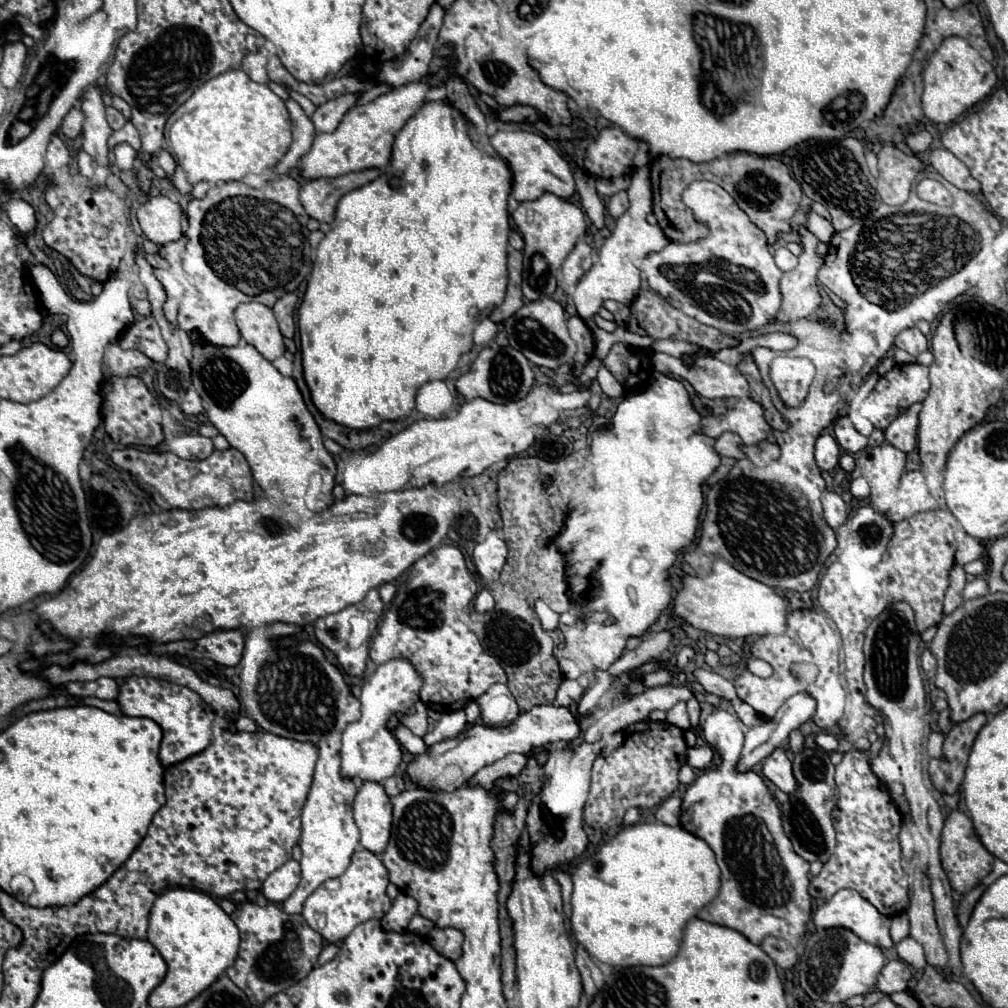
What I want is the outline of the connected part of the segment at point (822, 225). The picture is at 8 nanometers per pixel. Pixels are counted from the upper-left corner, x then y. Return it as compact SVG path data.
M809 212L807 230L813 232L813 234L815 234L819 240L823 240L823 242L829 242L831 236L835 234L835 228L831 226L831 222L827 222L825 218L821 218L821 216L815 214L815 212Z

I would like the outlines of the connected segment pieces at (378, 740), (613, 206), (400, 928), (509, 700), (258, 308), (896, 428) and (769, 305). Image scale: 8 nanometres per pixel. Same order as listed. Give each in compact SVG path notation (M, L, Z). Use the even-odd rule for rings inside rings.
M389 660L381 664L375 674L365 682L361 692L361 718L353 724L349 724L343 732L343 746L341 746L341 776L355 780L361 778L361 782L383 782L385 778L391 778L397 772L397 766L401 762L401 750L397 738L387 730L387 718L391 714L405 714L417 700L419 700L419 688L421 680L415 668L407 660Z
M617 192L617 194L611 196L609 202L607 202L607 214L613 216L613 218L619 218L619 216L627 210L627 204L629 204L627 192Z
M399 894L393 900L391 910L383 916L381 926L385 932L397 932L397 934L407 932L407 924L409 924L413 914L417 914L417 902L411 896Z
M493 684L475 702L481 708L481 720L485 726L509 726L519 716L515 698L505 684Z
M259 302L239 304L235 310L235 324L243 340L251 344L263 358L273 362L275 358L283 356L283 336L273 312L267 306Z
M913 404L905 410L905 414L899 414L885 430L885 440L889 444L893 444L895 448L903 450L903 452L911 452L915 446L917 446L917 426L919 426L919 410L921 410L921 404Z
M709 180L691 182L683 190L681 198L693 211L694 218L709 229L709 236L699 238L697 242L691 244L667 244L661 252L639 260L637 264L641 276L647 280L649 288L661 294L663 298L671 298L677 304L677 308L687 316L699 320L701 324L713 326L725 334L735 334L735 332L741 334L745 330L753 332L765 326L767 322L771 322L775 318L775 312L779 310L781 270L773 262L763 232L759 232L759 228L755 228L747 220L745 212L739 212L735 200L731 200L731 196L715 182Z

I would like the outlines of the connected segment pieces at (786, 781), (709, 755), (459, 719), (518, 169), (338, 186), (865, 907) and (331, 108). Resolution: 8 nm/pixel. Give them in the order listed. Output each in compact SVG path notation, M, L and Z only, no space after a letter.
M779 746L765 762L763 762L763 776L771 780L779 790L793 792L795 790L795 778L791 776L791 762L785 756L785 748Z
M687 752L687 764L691 768L707 768L713 762L713 752Z
M464 710L453 711L451 714L443 714L443 718L437 722L437 726L427 732L423 736L423 742L427 746L433 746L441 740L447 740L447 738L455 738L457 734L463 732L463 728L466 728L467 720Z
M499 130L493 138L491 144L495 152L509 162L509 168L513 170L513 198L517 202L527 202L527 200L537 200L545 192L551 192L563 200L569 200L577 188L575 188L575 178L569 168L569 164L563 160L563 156L539 134L535 132L525 132L525 130Z
M377 168L363 170L363 172L351 172L339 178L319 178L319 180L309 180L301 186L301 204L305 212L319 220L331 224L335 218L335 206L339 198L355 188L361 188L369 182L373 182L381 172Z
M839 890L829 902L813 914L817 928L847 928L861 940L879 948L893 948L889 936L891 920L877 912L873 904L863 900L855 890Z
M341 94L339 98L327 100L325 104L317 106L315 114L313 114L313 124L319 132L333 132L337 128L337 124L343 120L343 116L355 106L355 102L359 100L361 94Z

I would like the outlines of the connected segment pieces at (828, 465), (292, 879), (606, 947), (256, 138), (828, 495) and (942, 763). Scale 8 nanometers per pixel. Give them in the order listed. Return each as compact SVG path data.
M821 434L815 442L815 460L817 460L817 466L821 470L833 470L839 462L839 456L841 456L841 450L839 450L839 444L833 436L829 434Z
M287 860L281 868L277 868L275 872L271 872L267 876L267 880L261 886L261 892L269 902L281 904L297 888L299 878L301 878L299 862L297 860Z
M637 822L585 858L573 872L569 928L575 940L599 962L613 967L661 966L675 958L683 926L719 892L719 866L711 848L681 826Z
M229 70L201 84L193 96L169 117L164 136L166 150L175 159L176 168L181 166L187 172L191 184L201 180L243 180L247 174L261 174L265 168L275 168L292 143L291 120L284 101L273 94L267 84L253 82L243 70Z
M823 492L821 502L823 502L823 516L825 516L825 522L827 522L833 530L839 528L848 518L848 505L843 502L841 496L835 494L835 492Z
M975 714L971 720L963 724L955 724L945 738L943 756L945 758L931 758L929 762L929 776L933 786L939 792L955 794L965 778L967 758L971 754L971 746L979 734L979 730L987 724L985 714Z

